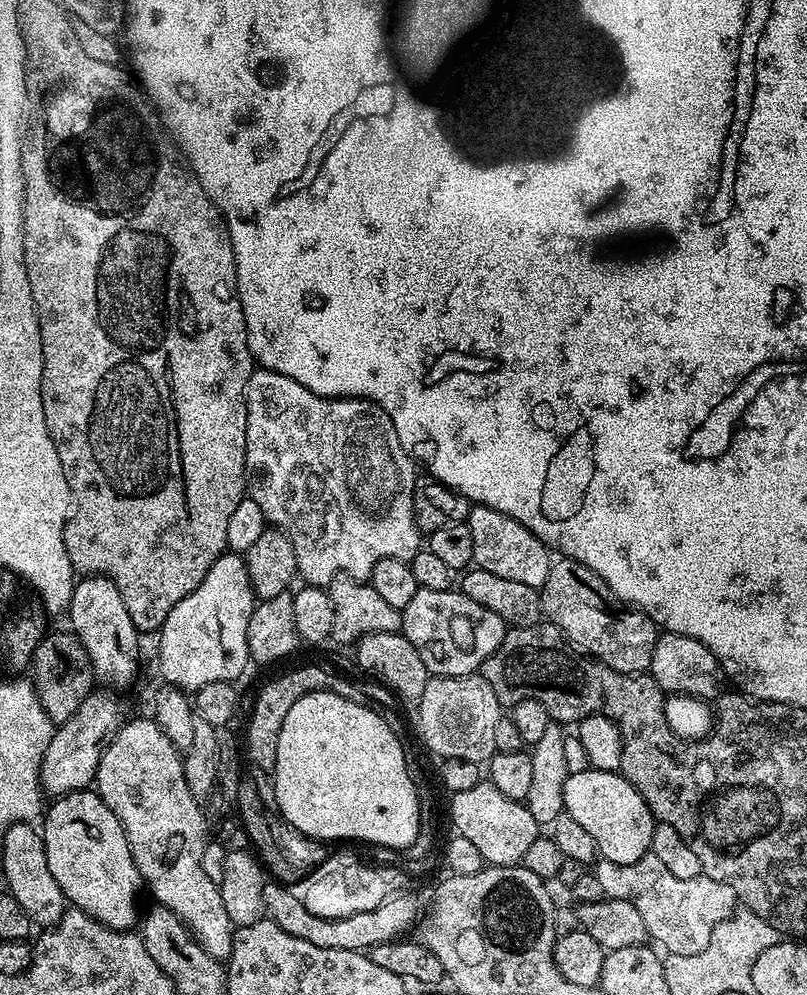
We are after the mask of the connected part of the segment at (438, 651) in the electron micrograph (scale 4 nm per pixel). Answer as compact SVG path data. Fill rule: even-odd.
M417 588L414 598L402 610L402 631L404 637L418 650L422 662L426 662L426 670L432 676L470 676L479 673L484 667L486 658L498 650L498 646L504 640L506 625L494 610L486 610L478 606L470 598L466 598L463 592L453 590L426 590Z

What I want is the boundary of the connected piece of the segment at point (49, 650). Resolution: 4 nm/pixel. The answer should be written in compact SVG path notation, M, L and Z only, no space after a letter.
M52 632L48 637L41 639L34 649L30 660L30 679L46 714L51 718L53 725L59 726L86 702L86 698L94 691L94 673L92 664L88 660L82 642L75 632Z

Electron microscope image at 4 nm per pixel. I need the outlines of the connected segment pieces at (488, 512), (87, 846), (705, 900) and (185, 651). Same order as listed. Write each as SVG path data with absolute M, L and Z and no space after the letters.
M476 506L469 511L467 524L474 537L475 567L490 570L490 574L499 574L502 578L511 578L514 582L523 582L525 586L541 589L552 569L553 553L522 522L510 518L493 508Z
M92 790L68 792L64 796L55 797L51 803L49 808L47 805L42 816L42 835L50 874L54 874L54 882L58 882L65 901L73 908L81 908L107 928L135 929L138 924L136 895L139 894L140 888L142 892L142 881L134 858L130 854L124 828L118 822L118 818L106 806L104 799Z
M650 854L629 864L597 859L594 873L603 895L610 900L630 902L634 910L642 914L649 937L653 941L656 939L655 943L673 956L689 956L706 950L714 926L729 920L738 908L736 895L730 886L714 882L703 874L694 878L674 878L674 874L670 874L670 870Z
M243 555L219 556L198 590L182 598L160 627L160 680L187 694L215 680L239 681L239 676L250 668L248 627L257 600Z

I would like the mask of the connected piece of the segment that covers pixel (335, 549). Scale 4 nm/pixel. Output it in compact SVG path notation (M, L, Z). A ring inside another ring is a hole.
M257 367L253 371L246 389L246 454L244 470L246 473L246 492L258 506L262 506L265 521L271 527L278 528L290 538L296 555L296 570L301 577L305 576L312 586L327 586L333 578L341 574L351 576L354 580L367 581L372 575L374 566L382 562L382 558L398 558L411 561L412 557L422 548L422 533L416 524L416 484L417 465L411 456L406 454L402 442L398 438L398 430L394 430L394 422L386 410L382 410L371 400L355 398L329 398L319 396L306 386L294 382L294 378L286 378L284 374L272 372L268 368Z

